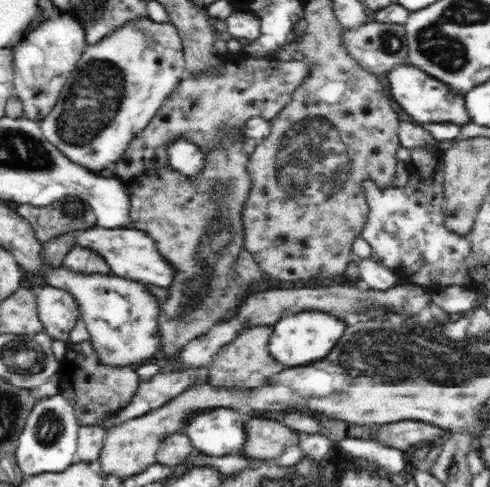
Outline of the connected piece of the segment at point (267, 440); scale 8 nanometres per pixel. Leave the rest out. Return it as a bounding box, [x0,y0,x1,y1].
[243,417,299,462]

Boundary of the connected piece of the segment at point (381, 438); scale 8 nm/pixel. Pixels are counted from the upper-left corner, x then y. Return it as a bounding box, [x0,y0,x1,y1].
[370,420,448,451]

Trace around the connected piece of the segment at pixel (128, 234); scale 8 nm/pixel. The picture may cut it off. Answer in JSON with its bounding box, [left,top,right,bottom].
[75,227,170,288]

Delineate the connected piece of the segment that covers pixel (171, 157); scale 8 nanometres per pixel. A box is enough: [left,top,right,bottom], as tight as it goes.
[167,137,203,178]

